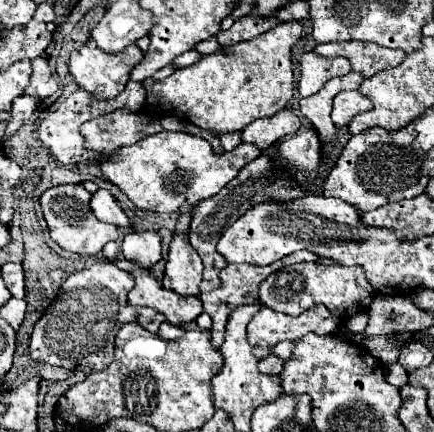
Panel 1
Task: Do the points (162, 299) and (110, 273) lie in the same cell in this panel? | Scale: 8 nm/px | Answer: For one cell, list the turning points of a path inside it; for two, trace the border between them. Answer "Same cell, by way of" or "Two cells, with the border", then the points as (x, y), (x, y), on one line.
Two cells, with the border (118, 262), (122, 269), (129, 271), (134, 276), (134, 288), (128, 295), (129, 304), (154, 308), (157, 312), (165, 315), (166, 321)

